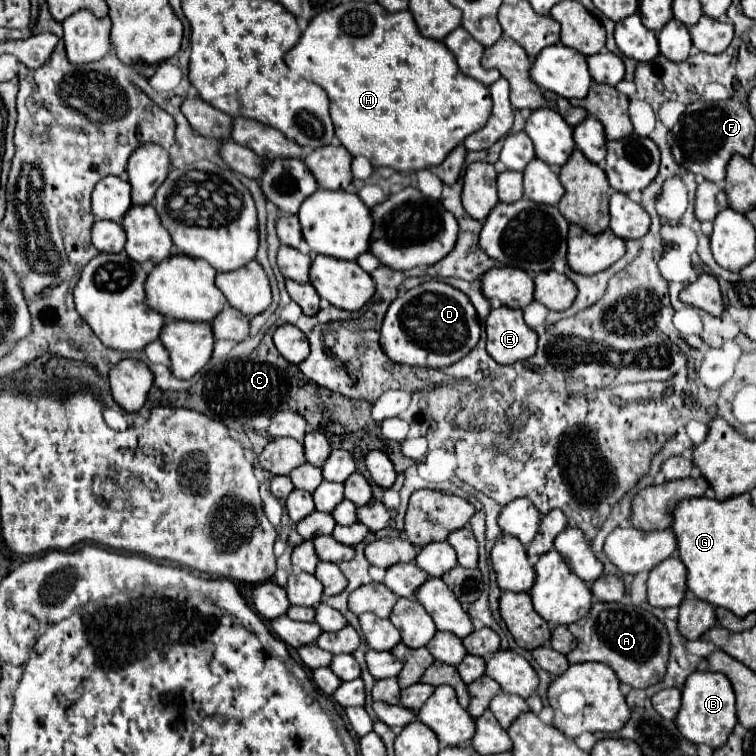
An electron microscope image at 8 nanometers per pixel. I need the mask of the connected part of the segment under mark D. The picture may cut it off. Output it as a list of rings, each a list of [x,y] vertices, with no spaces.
[[[428,280],[406,290],[390,304],[384,316],[380,344],[384,354],[398,364],[444,368],[464,358],[476,346],[478,338],[480,322],[470,298],[450,284]]]

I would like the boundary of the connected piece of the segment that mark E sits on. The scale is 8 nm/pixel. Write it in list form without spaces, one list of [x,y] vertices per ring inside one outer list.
[[[500,306],[494,308],[486,322],[488,354],[500,364],[512,364],[534,356],[538,336],[526,326],[522,310]]]

